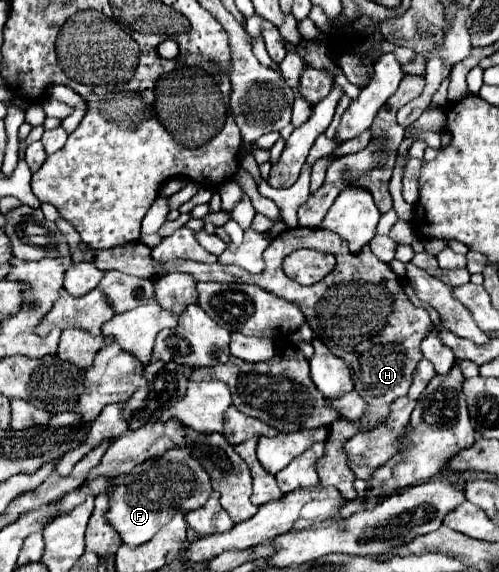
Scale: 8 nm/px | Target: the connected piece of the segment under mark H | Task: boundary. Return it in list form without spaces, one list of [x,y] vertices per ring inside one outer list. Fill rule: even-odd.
[[[291,228],[275,236],[265,250],[265,270],[259,274],[249,274],[239,266],[223,266],[219,262],[203,264],[183,258],[159,264],[151,260],[149,252],[151,248],[145,246],[143,242],[131,242],[111,250],[91,250],[91,254],[83,256],[81,260],[93,262],[99,270],[119,270],[123,274],[149,278],[149,280],[157,280],[169,272],[189,272],[197,282],[243,282],[243,284],[261,286],[267,292],[273,292],[275,296],[297,304],[299,310],[305,314],[307,324],[315,332],[315,338],[323,340],[323,344],[335,356],[341,356],[345,364],[351,364],[355,392],[363,396],[363,400],[369,404],[369,410],[359,422],[337,420],[339,424],[331,424],[325,456],[317,462],[317,470],[319,470],[321,486],[335,486],[347,500],[357,498],[357,492],[353,488],[355,474],[347,464],[347,454],[343,452],[343,444],[351,440],[351,436],[359,432],[367,432],[379,422],[387,420],[389,406],[393,404],[393,400],[397,400],[399,396],[407,396],[411,388],[413,372],[419,360],[423,358],[419,344],[427,334],[433,332],[433,322],[427,310],[415,308],[409,302],[391,266],[377,260],[375,254],[369,250],[369,246],[365,246],[359,254],[351,254],[347,242],[339,234],[327,232],[325,228]],[[297,248],[315,248],[323,252],[333,252],[337,258],[335,270],[329,276],[325,276],[319,284],[299,286],[295,280],[287,278],[285,272],[281,270],[283,258]]]

